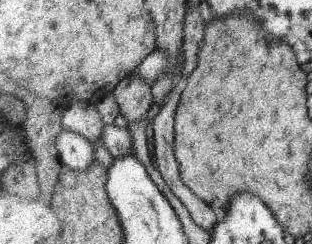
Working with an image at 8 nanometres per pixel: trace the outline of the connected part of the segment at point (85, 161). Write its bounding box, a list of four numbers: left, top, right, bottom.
[56,129,97,171]

